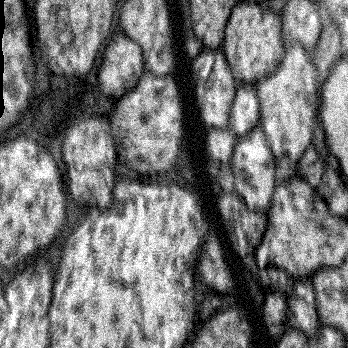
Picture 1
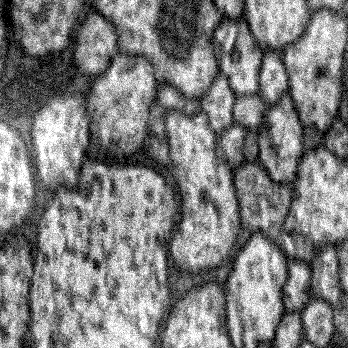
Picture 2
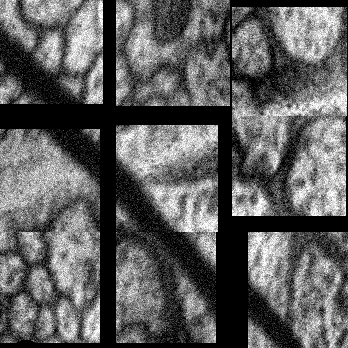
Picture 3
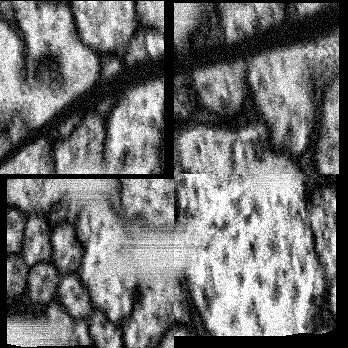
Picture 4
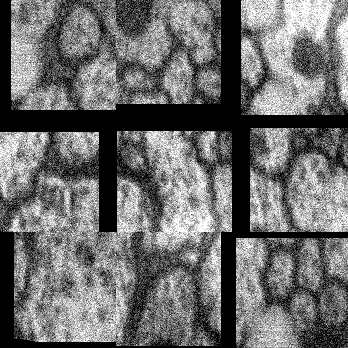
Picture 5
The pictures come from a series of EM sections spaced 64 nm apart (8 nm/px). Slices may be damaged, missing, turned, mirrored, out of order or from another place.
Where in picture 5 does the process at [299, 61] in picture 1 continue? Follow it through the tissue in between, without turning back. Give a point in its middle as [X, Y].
[299, 52]

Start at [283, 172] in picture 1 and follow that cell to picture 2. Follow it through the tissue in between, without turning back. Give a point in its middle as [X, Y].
[312, 139]

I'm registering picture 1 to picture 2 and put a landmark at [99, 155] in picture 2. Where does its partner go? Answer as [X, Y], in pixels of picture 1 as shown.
[130, 174]

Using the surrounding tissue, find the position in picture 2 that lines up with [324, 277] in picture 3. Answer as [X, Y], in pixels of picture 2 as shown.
[4, 267]

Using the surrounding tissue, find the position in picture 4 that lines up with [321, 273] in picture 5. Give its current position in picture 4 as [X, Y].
[25, 248]

